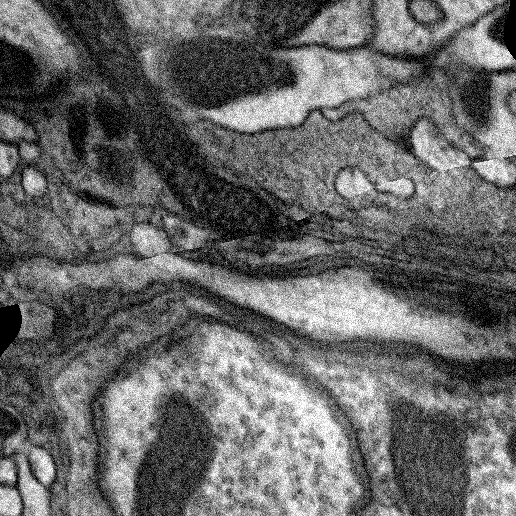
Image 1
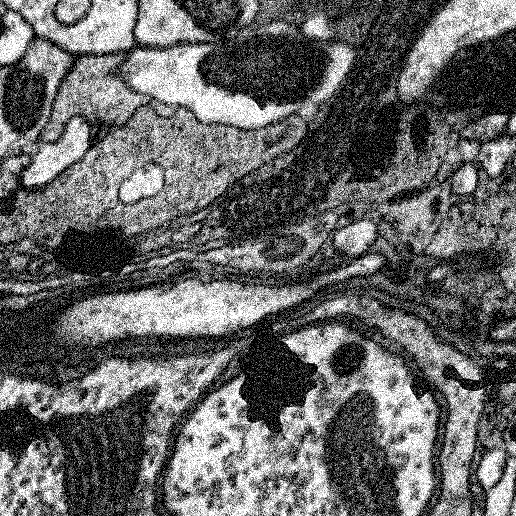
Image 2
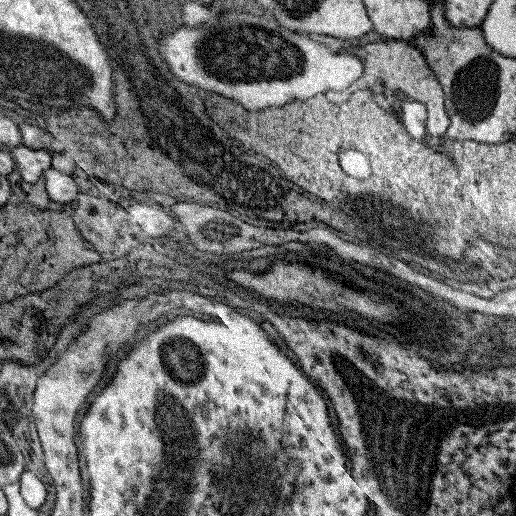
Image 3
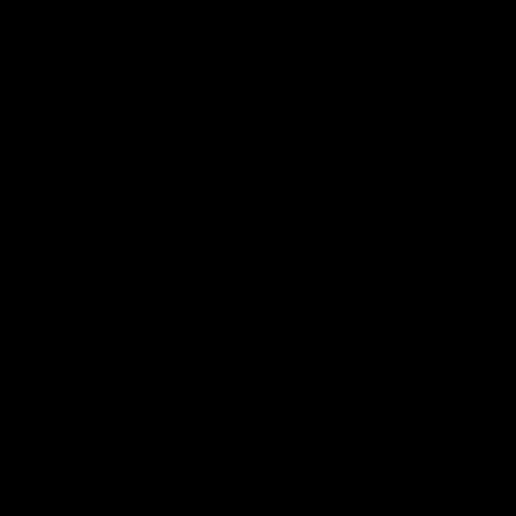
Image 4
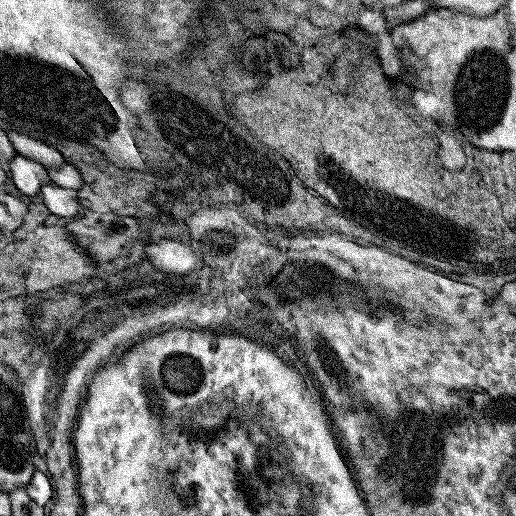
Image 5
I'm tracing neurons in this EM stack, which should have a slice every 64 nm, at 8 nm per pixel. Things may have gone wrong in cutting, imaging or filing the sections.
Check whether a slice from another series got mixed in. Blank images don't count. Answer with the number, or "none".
none

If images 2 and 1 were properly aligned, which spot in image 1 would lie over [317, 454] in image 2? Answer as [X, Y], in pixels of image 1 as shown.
[215, 450]

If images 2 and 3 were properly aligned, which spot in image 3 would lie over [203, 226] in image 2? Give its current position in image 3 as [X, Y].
[299, 201]

